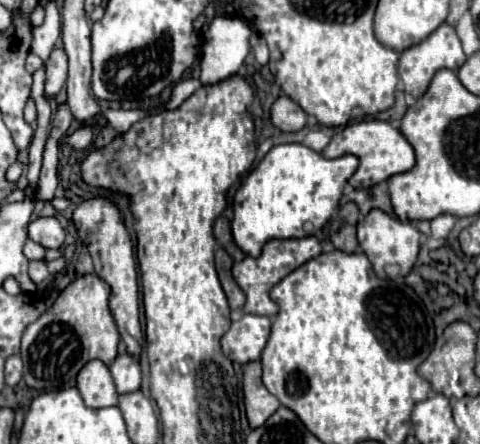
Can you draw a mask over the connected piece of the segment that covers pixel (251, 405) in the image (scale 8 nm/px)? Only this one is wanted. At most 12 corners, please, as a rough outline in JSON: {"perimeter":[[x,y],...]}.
{"perimeter":[[261,362],[243,370],[247,420],[259,428],[281,404],[261,382]]}

